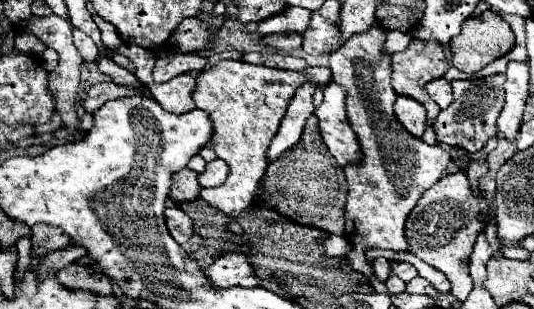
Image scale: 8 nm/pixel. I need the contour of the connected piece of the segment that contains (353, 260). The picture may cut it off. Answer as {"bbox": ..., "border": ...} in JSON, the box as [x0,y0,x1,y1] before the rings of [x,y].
{"bbox":[328,24,450,278],"border":[[[372,24],[366,32],[352,34],[350,40],[332,52],[328,60],[332,80],[346,90],[346,114],[358,136],[362,152],[360,164],[352,162],[344,168],[348,180],[344,238],[352,246],[346,254],[348,266],[366,278],[374,278],[374,268],[366,250],[408,250],[408,242],[404,238],[406,216],[418,198],[444,176],[450,164],[450,156],[442,146],[430,146],[412,136],[394,114],[392,106],[396,92],[391,84],[390,58],[384,58],[386,34],[388,30]]]}

